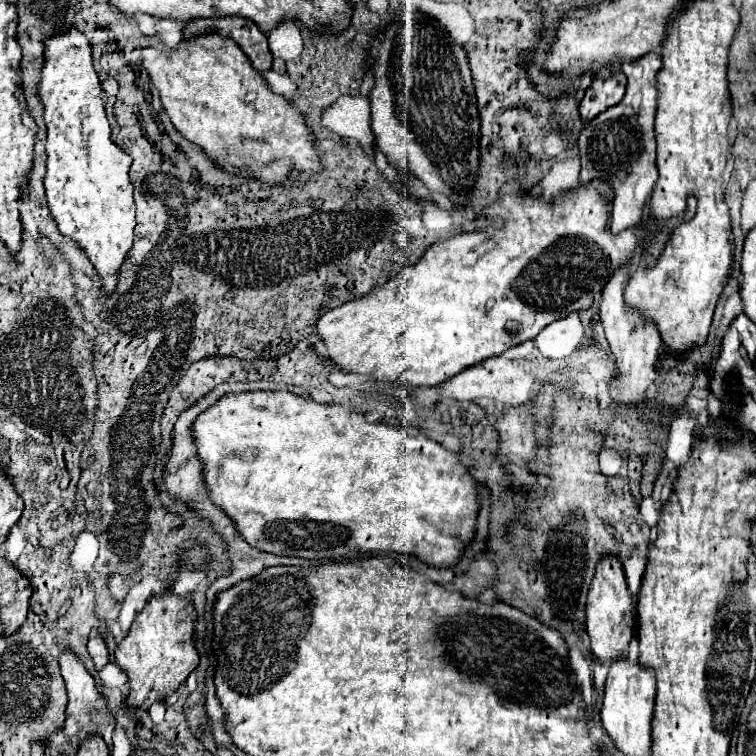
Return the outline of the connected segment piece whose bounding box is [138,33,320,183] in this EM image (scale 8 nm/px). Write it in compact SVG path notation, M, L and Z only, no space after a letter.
M204 33L204 35L198 35L198 37L190 37L190 39L182 39L182 43L178 43L176 49L164 49L162 45L150 45L150 47L140 47L138 49L140 57L142 57L142 67L148 71L150 75L150 81L152 85L160 91L160 101L162 101L162 107L164 111L168 113L170 121L174 123L174 127L184 135L188 137L190 141L194 141L198 147L202 147L218 165L222 165L224 169L228 171L240 171L240 175L250 175L250 177L256 177L256 179L264 179L264 181L270 181L270 183L288 183L286 175L290 169L298 169L302 173L300 177L300 183L302 179L308 179L312 173L320 171L320 163L318 163L318 153L314 149L314 143L312 143L312 133L308 127L304 127L304 117L298 109L294 109L288 99L284 99L282 95L276 95L268 89L262 73L258 73L248 57L238 49L238 45L232 41L232 39L224 39L224 37L218 37L218 33Z

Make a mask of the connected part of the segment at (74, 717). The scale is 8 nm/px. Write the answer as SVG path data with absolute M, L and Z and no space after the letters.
M62 653L60 655L60 669L64 673L64 681L68 685L68 707L66 707L66 723L64 723L64 735L68 739L76 737L78 745L84 743L88 737L92 735L100 735L108 749L112 749L112 733L114 733L114 717L110 715L110 711L106 709L106 699L98 693L92 675L84 669L84 665L78 661L78 657L74 653Z

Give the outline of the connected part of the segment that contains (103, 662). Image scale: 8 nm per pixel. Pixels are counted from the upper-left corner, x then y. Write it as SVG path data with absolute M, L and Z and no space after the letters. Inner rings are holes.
M96 635L88 641L88 653L96 665L96 671L102 671L108 665L108 651L106 651L104 639L100 635Z

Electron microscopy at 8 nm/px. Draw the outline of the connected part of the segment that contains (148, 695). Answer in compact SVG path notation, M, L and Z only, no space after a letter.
M168 591L162 595L154 595L136 615L128 635L114 651L116 665L126 673L130 685L124 707L144 711L150 709L154 701L162 701L172 695L198 667L198 651L192 643L194 619L196 613L192 603Z

